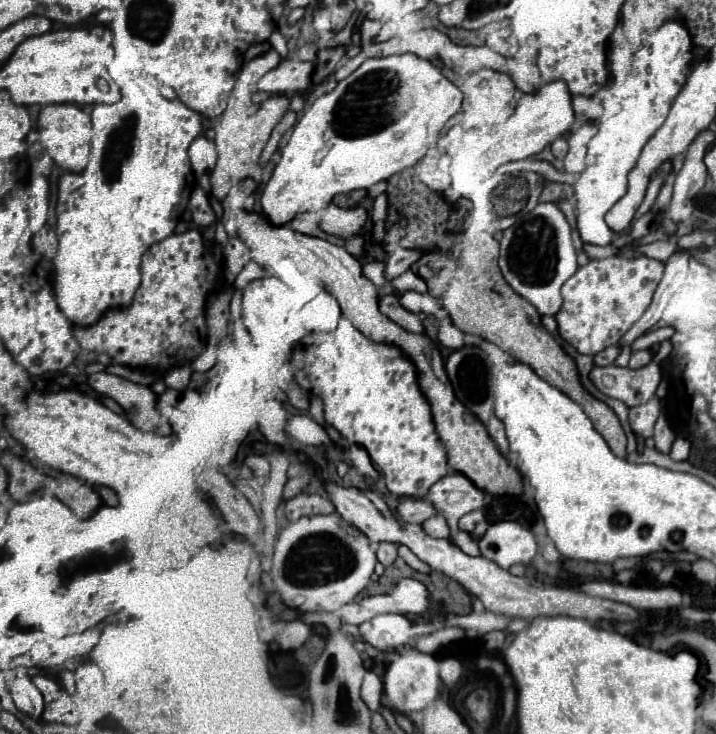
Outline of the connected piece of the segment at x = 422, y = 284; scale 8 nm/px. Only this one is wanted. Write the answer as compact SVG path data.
M408 270L399 277L387 282L392 284L394 293L396 292L399 300L400 296L402 296L404 292L418 292L418 294L427 294L428 287L426 282L417 274L414 274L411 270Z

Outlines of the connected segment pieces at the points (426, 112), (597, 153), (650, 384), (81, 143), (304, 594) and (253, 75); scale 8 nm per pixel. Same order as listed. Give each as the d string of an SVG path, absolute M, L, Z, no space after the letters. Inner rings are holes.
M412 54L366 60L354 74L338 82L332 92L316 98L300 116L274 174L260 196L266 218L276 226L288 224L300 212L322 210L340 192L368 190L372 184L414 166L438 140L444 124L460 110L460 104L462 92L428 60L420 60Z
M668 20L654 34L644 36L640 50L628 58L630 70L626 72L624 82L620 86L614 84L614 92L626 94L626 100L618 100L620 110L616 114L604 112L600 116L598 132L588 142L588 166L574 182L576 228L584 244L612 244L616 232L606 226L604 216L626 194L628 172L636 166L644 144L664 124L672 100L686 84L686 72L694 64L692 48L694 46L686 24L682 20Z
M668 340L662 342L658 354L654 356L654 360L638 370L632 368L620 368L620 366L606 366L606 368L592 368L590 372L590 380L592 384L604 392L610 398L618 398L622 400L626 406L638 406L648 402L650 398L656 396L656 388L660 384L660 362L670 354L672 344ZM610 374L614 376L616 384L612 388L606 388L602 384L602 376Z
M70 104L44 106L38 114L38 142L62 170L84 170L90 152L90 116Z
M336 514L302 516L298 522L292 522L278 534L270 576L276 590L280 592L282 600L288 606L300 608L302 612L336 612L340 606L352 602L356 594L366 588L374 572L374 564L376 564L376 552L372 544L364 536L348 534L346 528L342 526L340 516Z
M274 48L266 50L264 54L248 60L244 66L242 66L242 72L240 72L240 80L244 84L254 84L256 80L260 80L266 72L270 72L272 68L276 68L280 62L280 56Z

